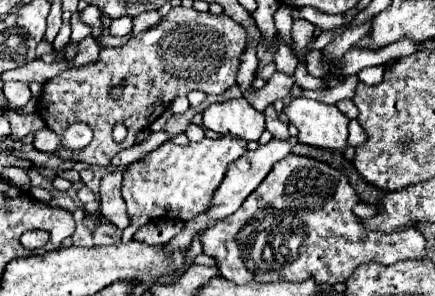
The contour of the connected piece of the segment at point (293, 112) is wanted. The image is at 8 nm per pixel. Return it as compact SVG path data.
M302 96L284 106L284 114L298 128L302 144L344 152L350 120L336 106Z

